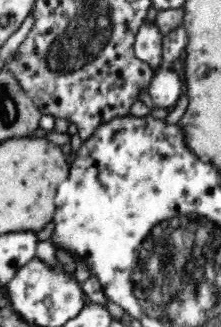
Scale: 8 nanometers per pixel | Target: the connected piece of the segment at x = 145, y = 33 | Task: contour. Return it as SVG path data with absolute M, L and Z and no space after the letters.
M155 20L144 23L140 28L134 44L136 58L152 67L154 74L162 68L162 33L156 27Z

